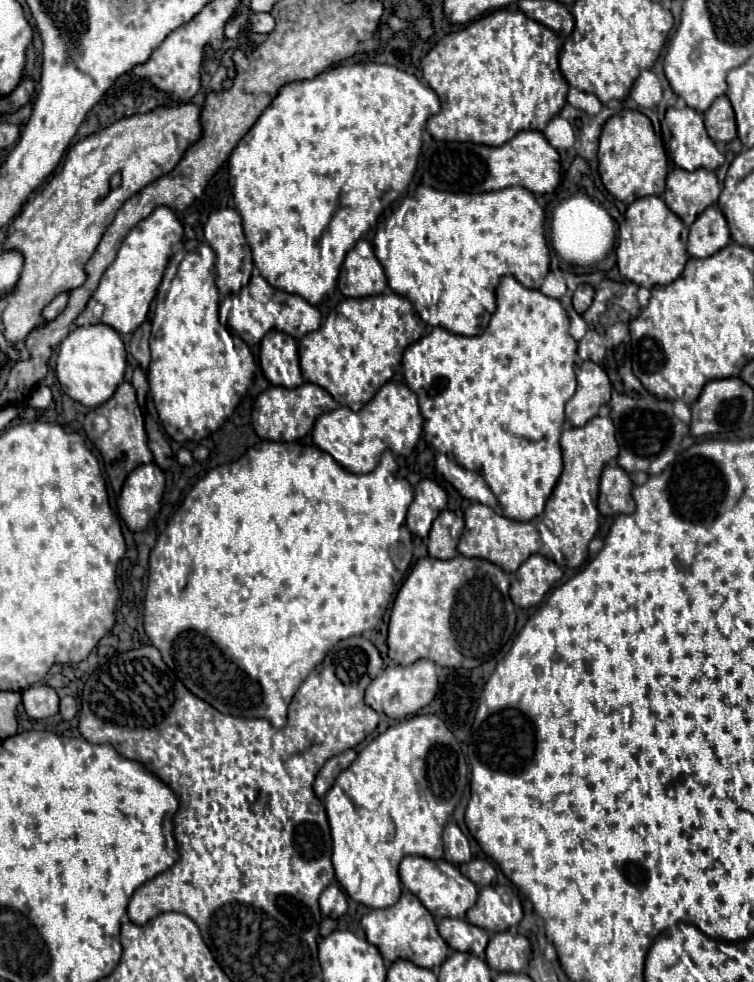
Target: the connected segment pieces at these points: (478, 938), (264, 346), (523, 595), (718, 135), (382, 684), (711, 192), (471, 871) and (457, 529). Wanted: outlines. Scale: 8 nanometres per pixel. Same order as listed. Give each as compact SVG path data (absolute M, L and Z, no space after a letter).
M440 918L438 932L446 940L446 944L458 952L470 952L484 956L484 948L489 942L486 930L466 922L464 918Z
M270 330L260 342L260 368L276 386L294 388L304 384L298 364L298 344L294 338L278 330Z
M534 554L516 572L510 584L510 598L518 608L536 606L544 594L562 578L562 570L554 560Z
M720 96L712 102L712 106L704 112L704 122L710 138L714 138L716 144L736 138L736 118L726 96Z
M418 660L410 666L388 666L366 688L366 704L376 712L384 712L388 718L400 720L426 708L434 700L436 688L438 688L436 664L430 660Z
M674 168L666 178L664 202L690 226L702 210L712 206L720 196L720 182L712 170L698 168L694 172Z
M474 858L470 862L460 865L460 871L462 874L466 874L468 878L472 878L478 888L488 886L496 876L493 865L487 860L480 858Z
M442 510L442 514L432 522L430 540L428 540L428 554L432 558L448 560L458 554L456 546L464 530L464 520L458 518L452 510Z

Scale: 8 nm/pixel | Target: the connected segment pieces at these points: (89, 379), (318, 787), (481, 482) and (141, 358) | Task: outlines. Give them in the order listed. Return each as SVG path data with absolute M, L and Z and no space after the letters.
M106 324L78 326L74 328L60 344L56 358L56 378L62 390L76 402L96 408L102 402L110 400L118 384L124 380L126 372L126 348L118 332Z
M346 750L338 756L332 756L324 766L322 770L318 772L316 776L316 782L314 782L314 794L316 798L324 798L326 792L332 788L334 780L338 778L338 774L342 770L346 770L346 766L350 766L350 762L356 758L356 752L354 750Z
M504 276L496 288L496 312L488 324L488 330L484 330L480 336L460 336L452 334L446 328L434 328L430 334L426 334L422 340L408 346L402 356L402 370L406 384L412 392L418 396L420 412L424 416L424 439L434 453L436 470L468 500L482 502L490 506L492 510L498 510L498 514L506 514L506 518L514 520L532 520L538 514L542 514L544 504L548 496L552 494L560 474L562 474L562 450L560 450L560 432L564 424L564 404L572 398L576 390L576 378L574 378L574 360L576 360L576 348L578 342L568 332L570 322L568 314L564 312L560 300L546 298L540 290L528 290L524 288L514 276Z
M146 320L132 336L132 342L130 342L130 354L140 362L142 368L148 368L148 362L150 362L150 346L148 346L148 340L150 340L150 320Z

